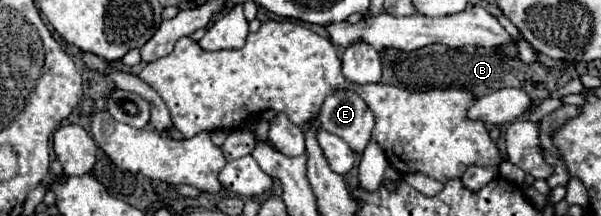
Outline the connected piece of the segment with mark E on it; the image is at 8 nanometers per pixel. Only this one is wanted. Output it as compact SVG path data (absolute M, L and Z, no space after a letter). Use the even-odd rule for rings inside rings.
M346 89L336 91L324 101L318 123L322 129L342 137L354 153L362 153L370 143L374 115L354 91Z

